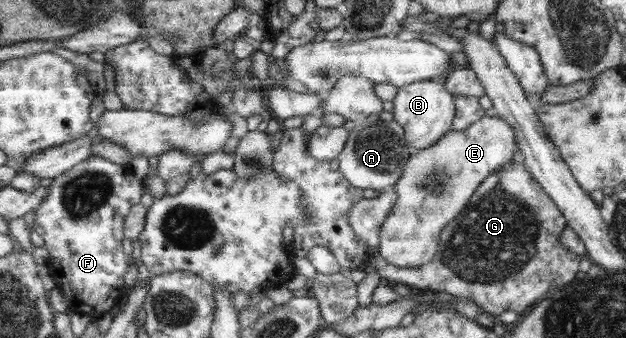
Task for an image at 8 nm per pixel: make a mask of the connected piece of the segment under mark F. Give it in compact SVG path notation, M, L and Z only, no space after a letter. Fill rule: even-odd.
M93 155L52 180L47 187L47 197L36 211L34 231L43 237L45 247L51 253L50 275L64 296L69 311L81 312L92 317L108 312L115 305L122 305L127 296L125 273L133 259L123 251L125 222L134 205L141 203L143 180L138 179L130 165L117 164L105 157Z

